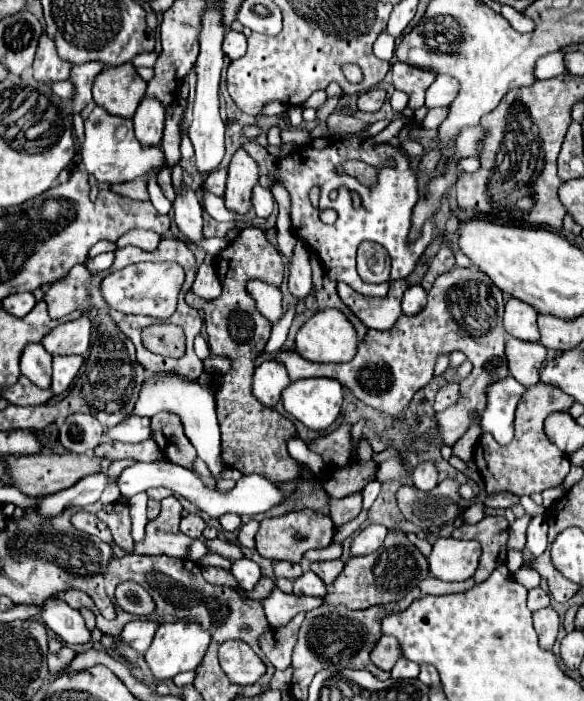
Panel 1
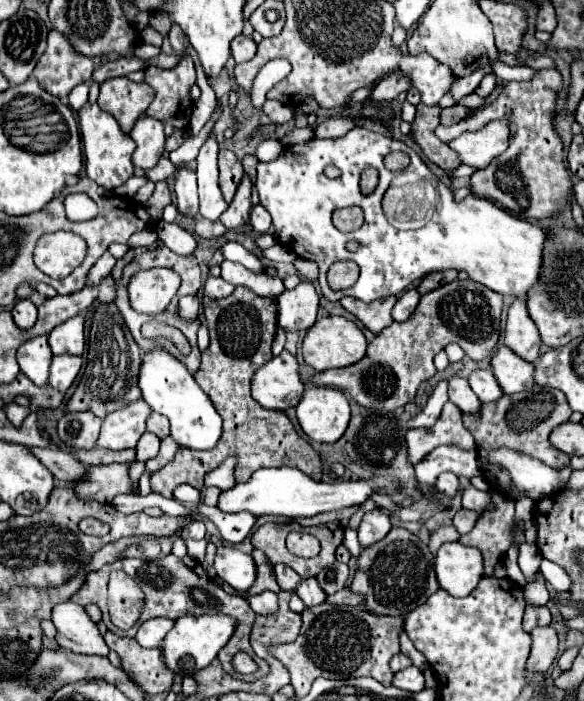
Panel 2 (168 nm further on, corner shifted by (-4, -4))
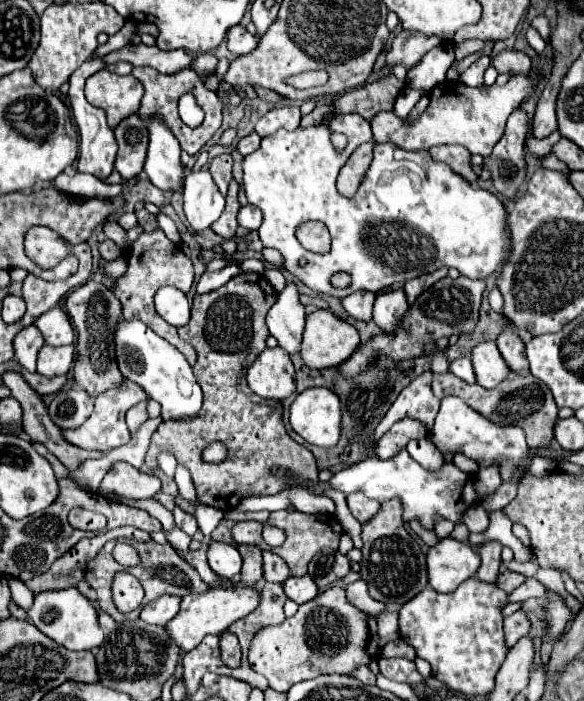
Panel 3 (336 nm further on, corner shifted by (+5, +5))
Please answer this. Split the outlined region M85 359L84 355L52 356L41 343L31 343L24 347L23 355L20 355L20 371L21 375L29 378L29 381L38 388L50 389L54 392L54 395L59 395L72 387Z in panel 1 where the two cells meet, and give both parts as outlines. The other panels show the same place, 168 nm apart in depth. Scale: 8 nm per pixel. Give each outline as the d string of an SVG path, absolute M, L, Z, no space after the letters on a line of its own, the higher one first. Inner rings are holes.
M31 343L24 347L20 355L21 375L29 378L38 388L50 389L52 381L52 354L41 343Z
M84 355L52 356L52 381L50 390L54 395L63 394L72 387L77 373L84 365Z

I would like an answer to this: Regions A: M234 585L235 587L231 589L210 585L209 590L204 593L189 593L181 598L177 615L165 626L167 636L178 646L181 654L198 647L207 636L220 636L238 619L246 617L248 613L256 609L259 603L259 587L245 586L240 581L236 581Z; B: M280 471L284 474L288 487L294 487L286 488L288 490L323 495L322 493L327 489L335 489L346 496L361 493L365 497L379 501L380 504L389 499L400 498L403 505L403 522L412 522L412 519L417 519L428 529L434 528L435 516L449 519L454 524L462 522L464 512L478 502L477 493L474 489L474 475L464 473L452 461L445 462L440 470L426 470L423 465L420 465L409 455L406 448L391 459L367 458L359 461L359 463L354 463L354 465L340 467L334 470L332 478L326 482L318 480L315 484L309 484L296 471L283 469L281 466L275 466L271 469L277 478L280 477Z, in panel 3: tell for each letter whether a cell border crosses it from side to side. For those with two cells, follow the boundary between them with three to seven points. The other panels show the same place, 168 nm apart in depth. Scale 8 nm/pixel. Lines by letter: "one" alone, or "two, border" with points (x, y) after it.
A: one
B: one

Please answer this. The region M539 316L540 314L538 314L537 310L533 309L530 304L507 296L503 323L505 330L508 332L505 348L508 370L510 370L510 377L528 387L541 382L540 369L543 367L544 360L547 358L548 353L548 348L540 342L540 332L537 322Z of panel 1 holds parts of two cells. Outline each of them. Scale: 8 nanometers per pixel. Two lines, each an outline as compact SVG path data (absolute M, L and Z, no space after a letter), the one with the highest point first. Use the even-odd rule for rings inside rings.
M507 296L503 323L508 335L524 341L540 341L539 316L530 304Z
M508 335L505 350L510 377L528 387L541 382L540 369L548 353L546 346L540 341L524 341Z

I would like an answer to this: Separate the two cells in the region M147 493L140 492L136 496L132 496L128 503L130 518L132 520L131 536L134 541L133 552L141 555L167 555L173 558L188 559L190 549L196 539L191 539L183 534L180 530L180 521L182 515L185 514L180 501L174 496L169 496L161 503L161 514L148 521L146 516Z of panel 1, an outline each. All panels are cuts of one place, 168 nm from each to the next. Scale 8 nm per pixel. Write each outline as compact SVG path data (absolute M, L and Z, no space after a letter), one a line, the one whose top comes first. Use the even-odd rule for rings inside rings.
M140 492L136 496L132 496L128 503L132 520L131 536L134 543L141 542L146 537L146 524L148 523L146 516L147 501L147 493Z
M169 496L161 503L161 514L146 524L146 537L134 543L133 552L141 555L167 555L188 559L190 549L196 539L191 539L180 530L180 521L185 514L180 501Z

